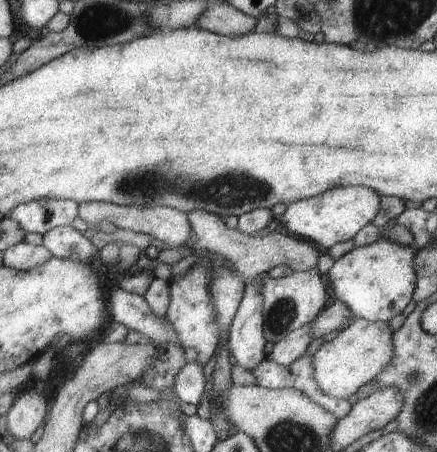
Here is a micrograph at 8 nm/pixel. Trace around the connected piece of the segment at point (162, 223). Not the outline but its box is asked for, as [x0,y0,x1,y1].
[79,202,192,248]

